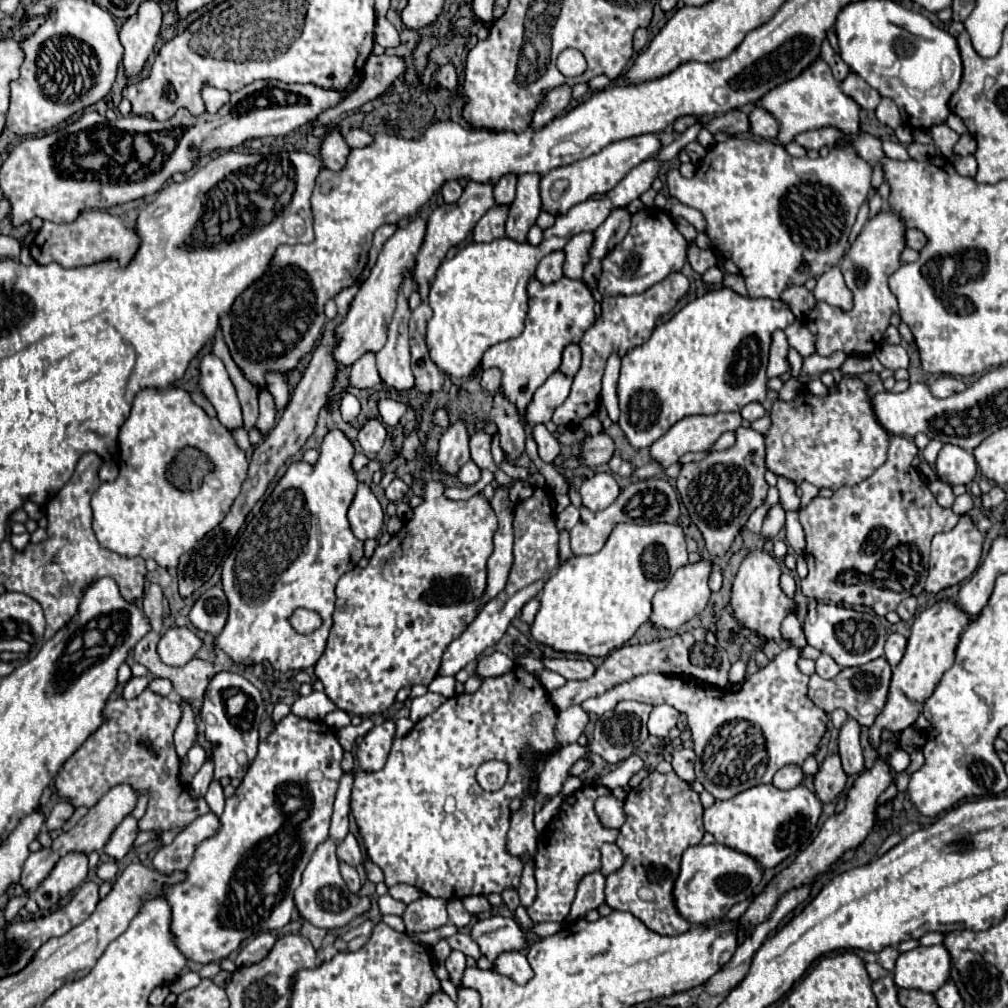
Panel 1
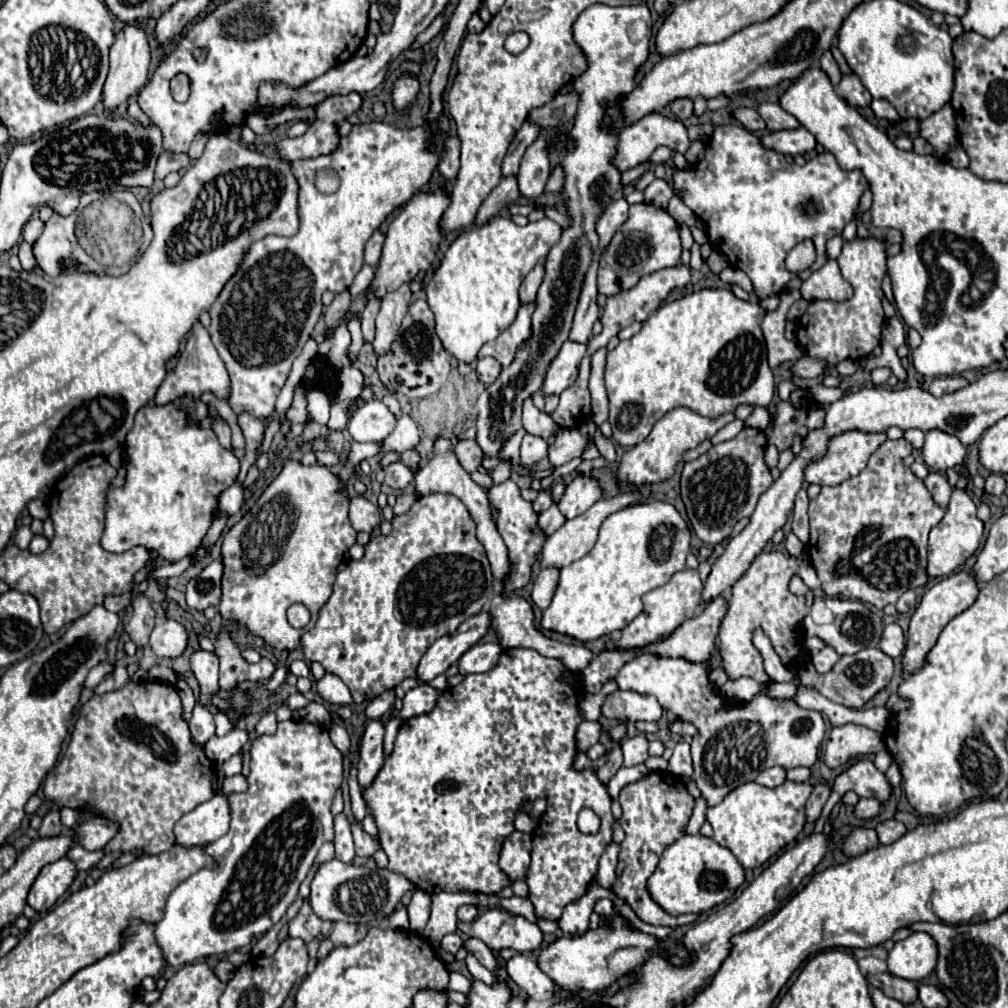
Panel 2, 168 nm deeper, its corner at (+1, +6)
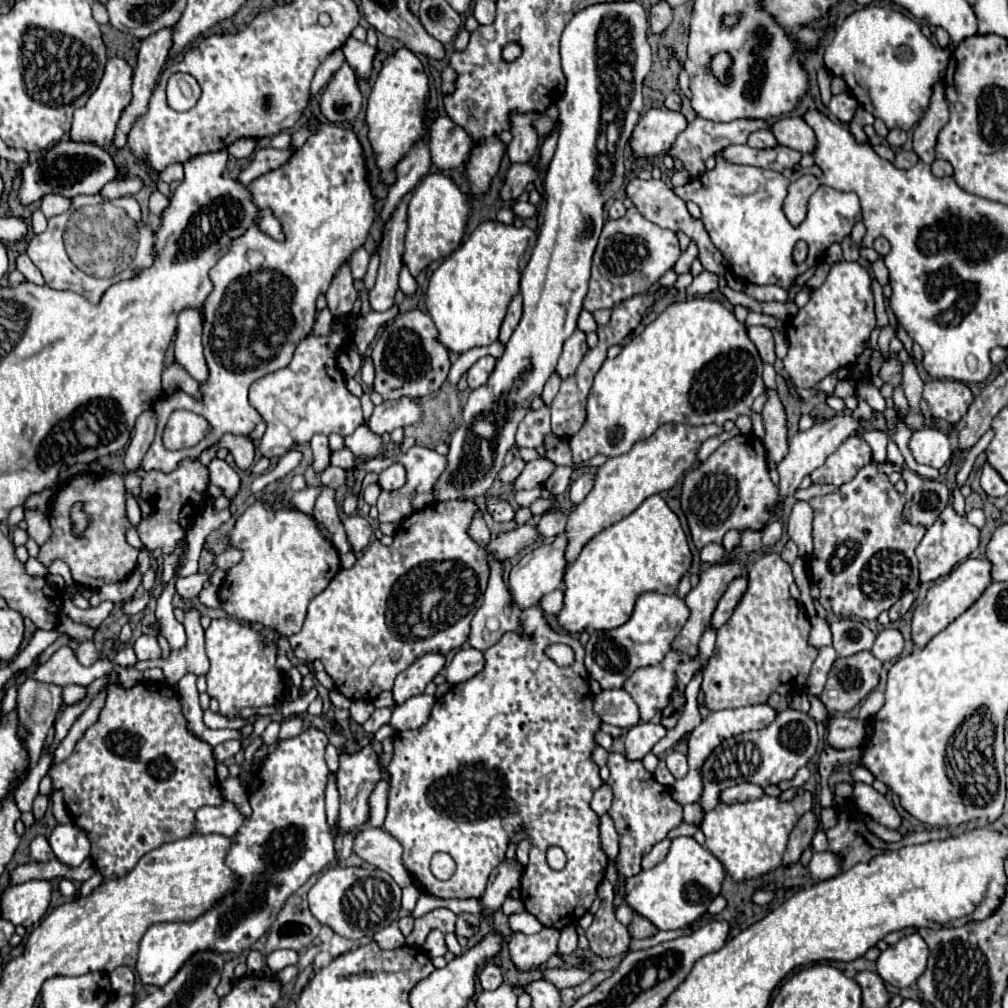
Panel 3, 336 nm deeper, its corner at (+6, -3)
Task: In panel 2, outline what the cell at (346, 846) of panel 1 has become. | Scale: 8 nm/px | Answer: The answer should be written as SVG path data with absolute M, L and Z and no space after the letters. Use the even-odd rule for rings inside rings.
M352 825L352 835L354 835L354 845L356 845L356 855L370 857L380 849L380 841L368 835L360 825Z

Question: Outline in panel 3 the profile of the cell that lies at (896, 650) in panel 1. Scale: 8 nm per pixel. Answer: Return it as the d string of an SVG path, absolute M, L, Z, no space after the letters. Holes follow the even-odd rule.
M885 628L877 634L877 640L871 648L871 654L875 658L879 658L881 662L889 662L895 660L903 650L903 636L899 630L895 628Z

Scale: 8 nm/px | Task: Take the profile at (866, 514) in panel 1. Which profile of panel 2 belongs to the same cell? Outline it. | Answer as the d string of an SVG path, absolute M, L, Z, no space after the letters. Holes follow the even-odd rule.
M888 439L870 455L870 461L860 475L834 487L822 487L820 495L810 501L810 541L806 545L806 553L810 555L810 561L828 597L858 599L882 609L888 603L896 603L906 589L918 589L926 585L928 533L940 523L944 509L932 501L932 495L924 487L922 479L904 467L902 459L910 453L912 445L908 445L908 441Z

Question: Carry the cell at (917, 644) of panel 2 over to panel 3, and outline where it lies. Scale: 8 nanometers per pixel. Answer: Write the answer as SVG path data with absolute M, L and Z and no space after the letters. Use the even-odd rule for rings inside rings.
M967 558L961 562L955 570L951 570L949 576L941 578L943 582L929 588L925 600L915 608L911 618L911 638L917 648L923 648L935 634L939 634L943 628L947 628L957 616L961 616L967 608L971 608L977 598L983 594L983 590L991 584L991 564L987 560L975 560Z

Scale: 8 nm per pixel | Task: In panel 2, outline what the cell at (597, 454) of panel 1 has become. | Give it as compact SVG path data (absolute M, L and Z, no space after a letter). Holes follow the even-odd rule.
M564 429L562 435L548 447L548 461L552 467L560 467L574 457L580 457L582 449L588 445L588 439L578 429Z

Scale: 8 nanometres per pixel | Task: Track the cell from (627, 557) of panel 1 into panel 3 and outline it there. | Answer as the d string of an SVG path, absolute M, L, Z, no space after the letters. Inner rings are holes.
M649 496L635 512L605 528L593 536L581 550L579 558L565 572L565 598L563 608L557 614L557 624L569 634L581 634L585 630L613 630L623 626L631 614L639 594L643 592L661 592L673 594L681 576L691 566L691 550L687 536L679 524L679 518L671 512L661 496Z

